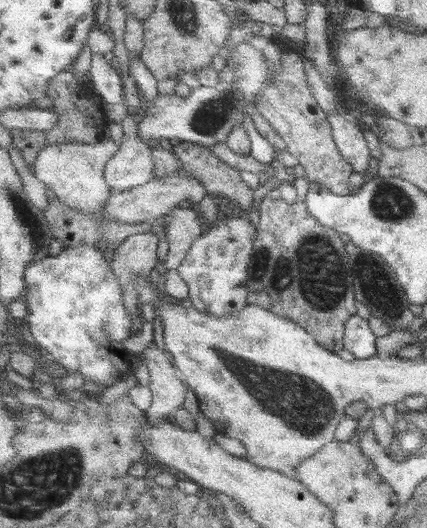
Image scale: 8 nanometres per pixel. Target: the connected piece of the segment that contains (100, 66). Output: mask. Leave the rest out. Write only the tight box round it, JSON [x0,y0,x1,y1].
[91,54,126,103]

